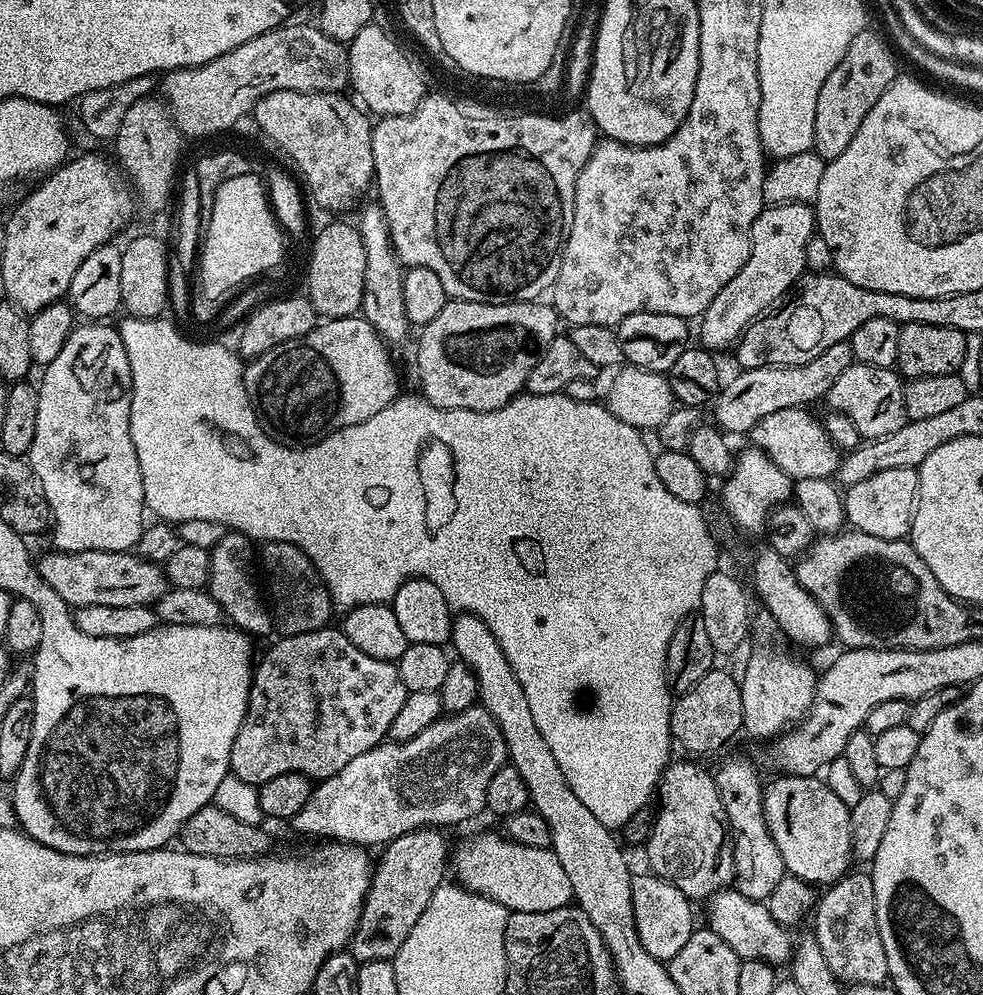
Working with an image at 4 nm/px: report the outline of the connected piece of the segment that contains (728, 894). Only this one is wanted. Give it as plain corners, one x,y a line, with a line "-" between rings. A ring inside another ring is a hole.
725,890
716,893
707,901
708,920
707,927
712,929
734,954
738,954
741,960
764,960
773,966
787,965
791,961
794,951
794,936
789,929
780,924
768,909
767,903
746,898
735,890

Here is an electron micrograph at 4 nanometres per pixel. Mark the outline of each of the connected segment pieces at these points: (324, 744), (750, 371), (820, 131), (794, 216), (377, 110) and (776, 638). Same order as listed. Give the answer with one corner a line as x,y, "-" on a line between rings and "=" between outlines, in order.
329,626
306,634
280,636
264,657
255,661
248,695
246,718
230,750
231,775
257,786
287,772
300,772
312,782
338,774
358,754
366,754
375,744
385,743
398,710
408,697
402,674
395,663
370,658
350,642
343,630
=
847,340
834,342
827,350
822,350
818,358
805,364
791,364
790,366
774,366
767,364
761,368
746,368
737,371
732,381
721,387
720,395
716,398
714,411
715,423
725,433
751,433
752,427
766,414
774,414
777,410
787,408
803,408
812,406
815,400
823,401
827,397
830,386
838,382
840,375
854,363
852,359
852,345
=
865,30
857,34
854,42
846,46
846,54
842,54
842,62
830,70
830,78
822,82
822,90
818,90
818,110
814,114
814,151
825,162
838,158
846,146
850,146
850,138
858,134
858,126
862,126
862,118
870,114
870,106
882,98
886,86
894,82
898,75
896,69
897,53
891,43
881,33
=
811,203
769,204
763,208
752,223
752,245
750,258
746,258
746,266
742,266
742,270
738,270
738,274
734,274
734,278
730,278
730,282
726,282
726,286
718,290
718,298
714,298
714,302
710,302
704,315
699,317
699,343
709,350
731,349
743,332
769,311
777,301
787,296
789,288
795,284
797,278
804,275
808,268
806,250
810,238
815,235
817,235
816,213
=
373,22
362,26
362,30
354,34
354,38
348,41
346,47
351,91
356,91
355,99
373,117
410,114
418,106
418,102
426,94
426,83
422,78
418,78
418,70
414,70
402,49
379,24
=
768,611
755,613
750,625
750,644
753,644
752,653
748,656
744,676
739,677
743,731
749,732
756,740
768,742
803,720
812,705
818,676
815,671
812,673
812,668
806,661
799,660
794,653
788,652
786,637

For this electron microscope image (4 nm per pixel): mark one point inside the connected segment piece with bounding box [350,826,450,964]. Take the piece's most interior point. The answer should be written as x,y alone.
412,866

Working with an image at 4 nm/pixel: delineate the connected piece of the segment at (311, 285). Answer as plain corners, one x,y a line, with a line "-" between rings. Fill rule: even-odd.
328,224
317,234
316,241
310,248
310,255
312,262
306,266
306,273
308,273
306,295
312,307
324,318
357,315
360,312
366,282
366,256
359,231
353,225
351,228
348,224

